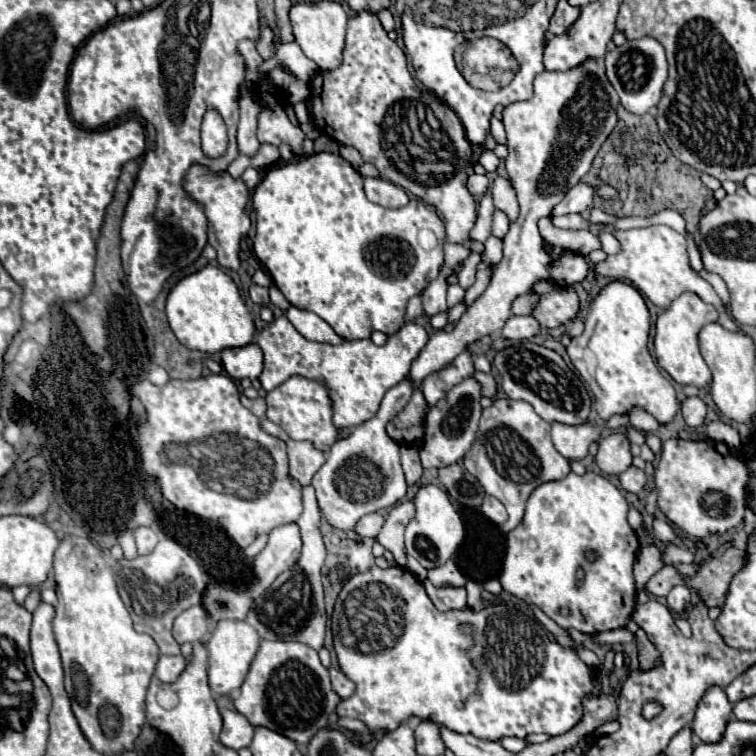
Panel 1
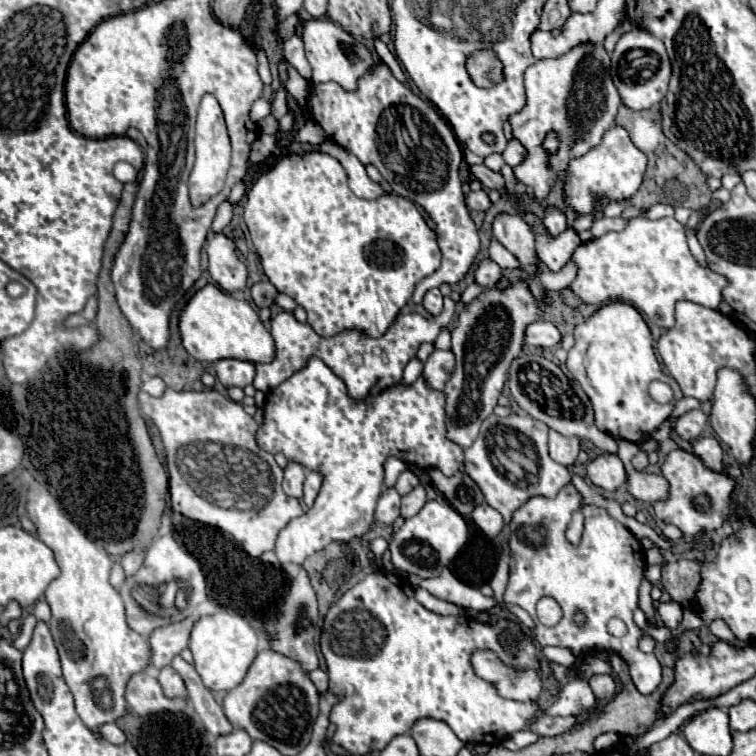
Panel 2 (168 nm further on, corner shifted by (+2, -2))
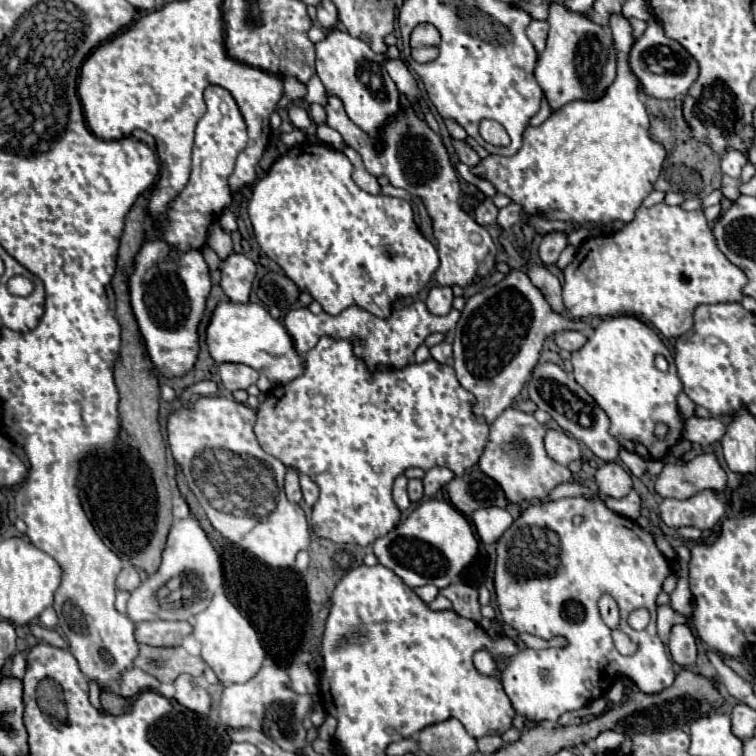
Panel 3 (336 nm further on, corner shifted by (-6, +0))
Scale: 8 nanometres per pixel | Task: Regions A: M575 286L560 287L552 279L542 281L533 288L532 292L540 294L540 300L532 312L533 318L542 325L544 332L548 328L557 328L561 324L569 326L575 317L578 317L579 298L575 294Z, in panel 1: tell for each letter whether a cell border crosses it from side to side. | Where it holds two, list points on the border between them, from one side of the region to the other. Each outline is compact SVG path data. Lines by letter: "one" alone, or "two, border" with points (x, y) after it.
A: one

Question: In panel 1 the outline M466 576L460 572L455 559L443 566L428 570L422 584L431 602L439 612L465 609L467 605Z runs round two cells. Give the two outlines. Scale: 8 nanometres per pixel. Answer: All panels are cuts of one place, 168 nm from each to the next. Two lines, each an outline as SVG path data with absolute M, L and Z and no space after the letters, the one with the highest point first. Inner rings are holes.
M455 559L447 560L443 566L428 570L426 580L429 580L435 588L447 586L462 588L465 587L465 583L468 581L466 576L460 572Z
M423 580L423 587L431 602L439 612L445 613L450 610L465 609L467 605L467 592L464 587L441 587L435 588L429 580Z

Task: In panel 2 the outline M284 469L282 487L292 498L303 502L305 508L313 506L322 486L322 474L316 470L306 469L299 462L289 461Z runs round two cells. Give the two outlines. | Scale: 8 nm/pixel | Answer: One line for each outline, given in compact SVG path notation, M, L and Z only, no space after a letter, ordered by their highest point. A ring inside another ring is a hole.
M289 461L287 467L284 469L284 480L282 487L287 494L292 498L297 498L302 502L302 495L304 495L303 483L306 478L306 467L299 464L299 462Z
M306 469L306 478L303 483L304 495L302 495L302 502L305 508L311 507L315 503L321 490L322 479L321 473L317 473L316 470Z

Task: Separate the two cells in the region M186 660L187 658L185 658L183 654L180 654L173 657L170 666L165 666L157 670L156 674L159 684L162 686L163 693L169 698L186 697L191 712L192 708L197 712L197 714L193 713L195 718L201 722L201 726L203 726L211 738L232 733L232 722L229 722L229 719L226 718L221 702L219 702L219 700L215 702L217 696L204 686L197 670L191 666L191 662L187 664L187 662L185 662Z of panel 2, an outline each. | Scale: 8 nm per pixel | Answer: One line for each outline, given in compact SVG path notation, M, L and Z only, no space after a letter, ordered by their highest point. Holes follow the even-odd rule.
M180 654L173 657L171 666L183 678L191 712L192 708L197 712L193 713L195 718L201 722L201 726L211 738L232 733L232 722L226 718L221 702L215 702L217 696L204 686L197 670L191 666L191 662L187 664L186 660L187 658Z
M171 665L160 668L156 674L165 696L169 698L187 698L187 690L183 678L181 678L181 675Z

